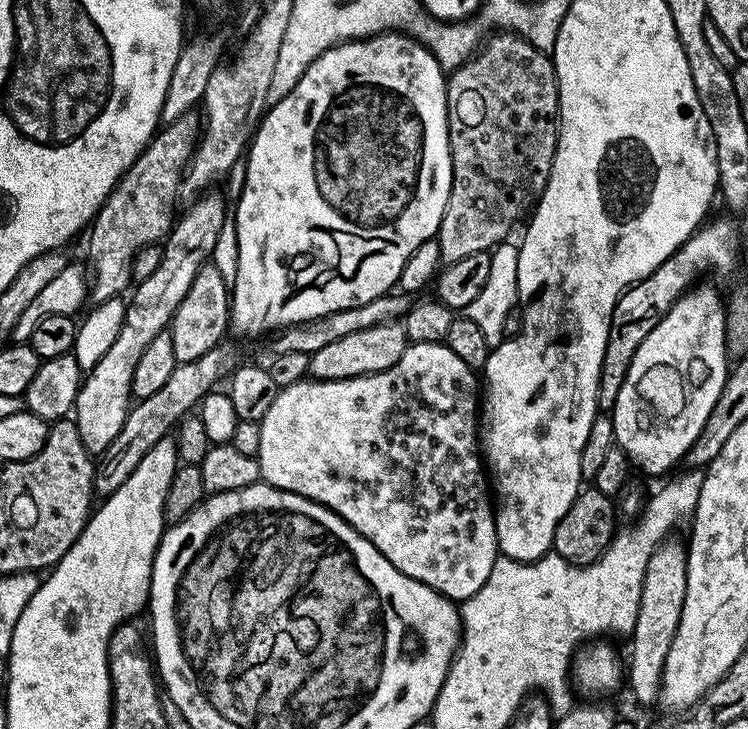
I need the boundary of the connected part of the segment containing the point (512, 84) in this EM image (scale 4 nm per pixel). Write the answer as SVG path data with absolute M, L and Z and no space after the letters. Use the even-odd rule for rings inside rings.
M511 30L489 35L465 64L451 69L446 87L452 185L440 230L434 238L440 243L441 261L450 265L462 258L470 258L470 254L488 252L507 241L512 236L512 227L533 211L548 185L560 137L560 91L551 55L538 50L524 36Z

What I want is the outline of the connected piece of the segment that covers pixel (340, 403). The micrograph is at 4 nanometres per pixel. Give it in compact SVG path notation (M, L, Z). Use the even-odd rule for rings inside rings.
M443 342L409 343L402 358L398 358L398 362L390 366L390 370L345 380L305 378L294 386L279 389L270 410L266 410L266 414L258 422L262 434L258 459L263 483L273 484L275 488L304 496L323 508L329 508L331 512L343 518L355 532L362 534L362 538L369 540L402 574L430 585L434 591L441 592L447 600L453 602L468 600L474 594L478 594L478 590L482 590L482 582L490 578L490 570L498 555L494 500L490 495L490 480L486 475L482 445L478 439L476 376L477 373L470 366L466 366L466 362L462 362L462 358L458 358L458 354L454 354L454 350L450 350Z

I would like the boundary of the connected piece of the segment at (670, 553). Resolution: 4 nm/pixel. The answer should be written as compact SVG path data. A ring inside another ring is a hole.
M675 538L669 539L654 550L646 566L646 578L642 582L642 594L638 606L638 622L630 633L632 653L626 656L626 684L632 687L632 696L640 704L657 703L660 695L660 679L666 666L666 654L670 642L674 642L678 622L682 618L682 602L686 602L686 570L688 550Z

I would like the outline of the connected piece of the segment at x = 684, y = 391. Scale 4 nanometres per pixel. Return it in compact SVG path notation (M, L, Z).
M708 282L697 283L683 296L679 296L658 326L654 326L654 330L642 338L634 354L634 362L630 362L630 370L626 370L626 382L622 382L616 404L610 410L616 444L628 453L635 467L637 464L642 471L652 476L663 477L673 471L671 468L676 463L679 465L683 461L690 446L694 446L698 434L702 434L706 418L710 418L710 410L714 410L730 371L728 339L724 333L726 304L723 299L720 301L718 289L704 283Z

